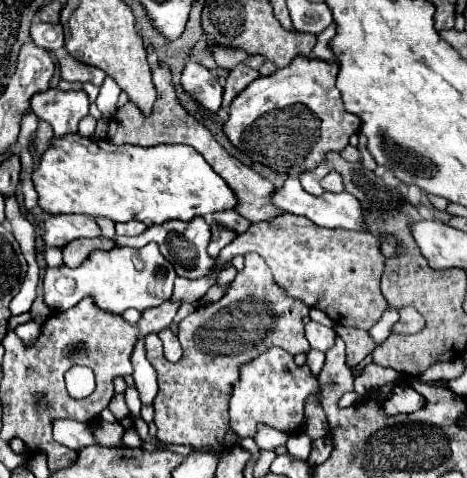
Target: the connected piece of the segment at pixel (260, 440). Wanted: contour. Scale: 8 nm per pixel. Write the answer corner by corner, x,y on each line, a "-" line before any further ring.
261,425
257,435
255,435
255,443
261,447
261,449
267,449
267,451
273,451
281,445
287,445
287,435
273,429
273,427
267,427
267,425

